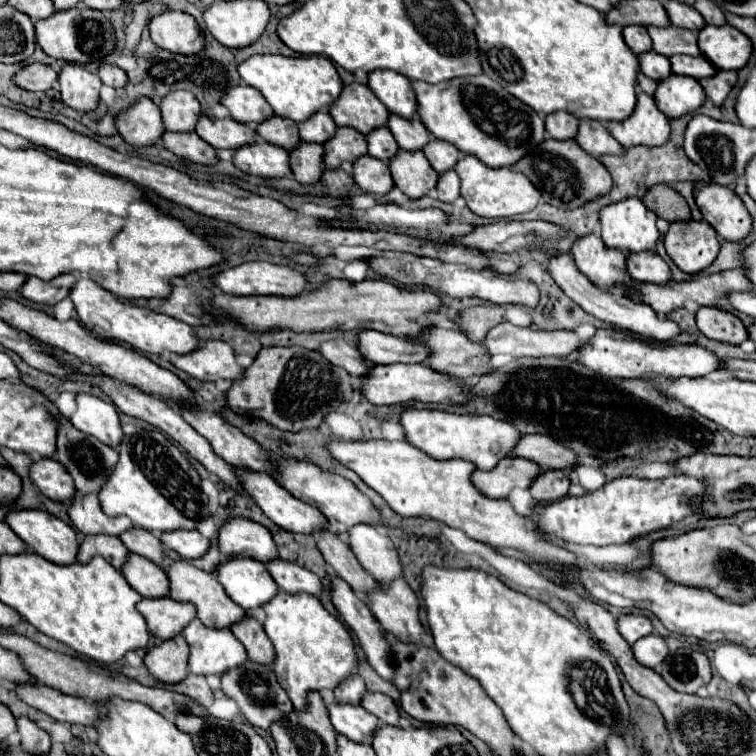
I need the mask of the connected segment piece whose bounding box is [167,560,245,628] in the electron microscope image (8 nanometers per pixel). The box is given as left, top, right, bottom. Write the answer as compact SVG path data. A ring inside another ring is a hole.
M175 560L167 568L167 578L169 578L169 596L177 602L191 602L197 608L197 618L209 626L209 628L229 628L231 624L239 622L245 618L245 610L237 606L223 590L223 586L217 582L217 578L211 572L203 572L195 568L193 564L185 560Z

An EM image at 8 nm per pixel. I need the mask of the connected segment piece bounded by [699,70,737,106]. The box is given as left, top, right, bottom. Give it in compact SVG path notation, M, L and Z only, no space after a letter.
M717 70L715 76L699 80L705 94L711 98L711 102L715 106L723 104L723 100L727 98L727 94L729 94L729 90L733 88L735 82L737 82L737 74L733 70Z

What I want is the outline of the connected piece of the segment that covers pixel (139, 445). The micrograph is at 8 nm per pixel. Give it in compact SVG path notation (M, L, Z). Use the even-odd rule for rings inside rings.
M139 430L133 436L125 436L123 444L117 448L119 462L111 470L107 484L99 490L99 504L107 516L129 516L131 522L149 532L165 532L165 530L193 530L201 518L205 518L207 506L205 496L201 492L201 478L197 470L189 464L189 460L181 454L181 450L161 432L161 430Z

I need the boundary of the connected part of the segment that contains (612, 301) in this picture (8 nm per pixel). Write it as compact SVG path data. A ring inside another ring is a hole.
M571 254L551 256L547 268L549 268L549 274L553 276L553 280L557 282L557 286L559 286L571 300L575 300L587 314L595 316L597 320L609 322L609 324L613 324L613 326L625 328L625 330L629 330L629 332L635 332L635 334L641 334L641 336L647 336L647 338L655 338L655 340L659 340L659 342L667 342L667 340L671 340L673 336L679 334L679 326L677 326L675 322L671 322L671 320L659 320L657 314L651 310L651 306L633 302L631 298L621 296L619 292L603 292L603 288L595 288L595 284L591 284L591 280L587 280L587 276L583 276L583 274L575 268L575 262L571 260Z

